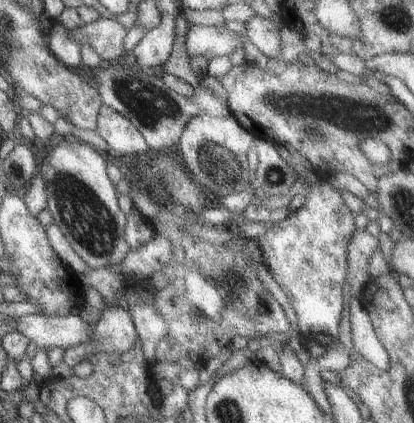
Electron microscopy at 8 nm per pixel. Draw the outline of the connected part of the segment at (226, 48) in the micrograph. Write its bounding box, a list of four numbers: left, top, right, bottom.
[185,25,244,59]

